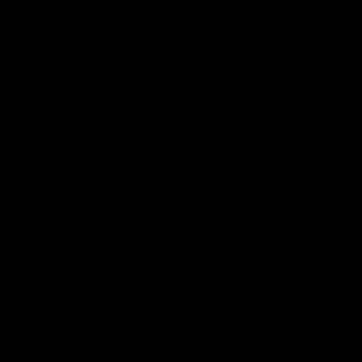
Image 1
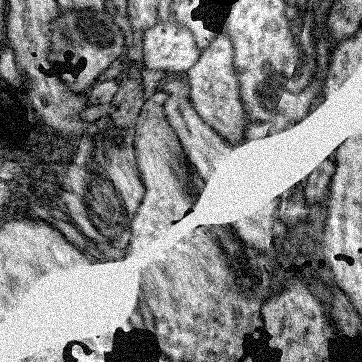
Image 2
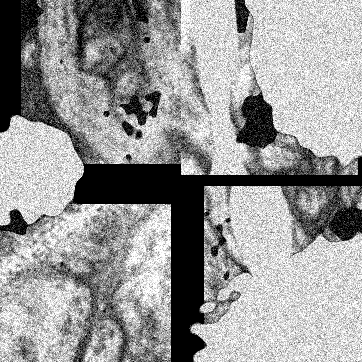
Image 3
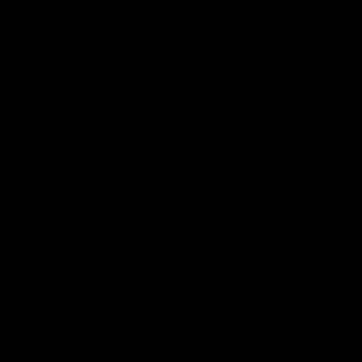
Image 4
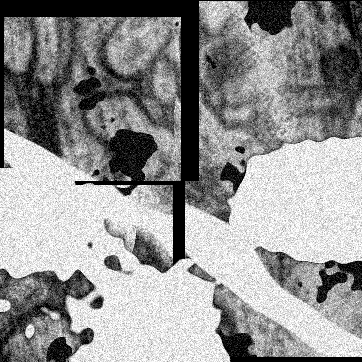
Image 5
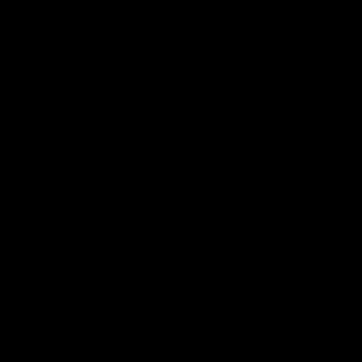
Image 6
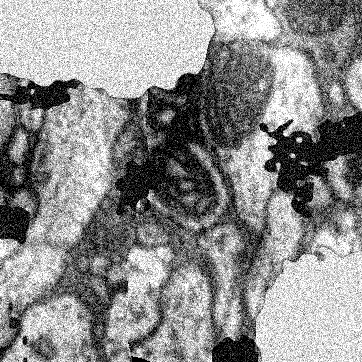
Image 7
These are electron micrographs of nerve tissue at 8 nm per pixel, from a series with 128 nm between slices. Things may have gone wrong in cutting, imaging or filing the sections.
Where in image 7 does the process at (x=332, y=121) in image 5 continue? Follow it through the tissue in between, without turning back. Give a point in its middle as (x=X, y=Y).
(x=319, y=195)

